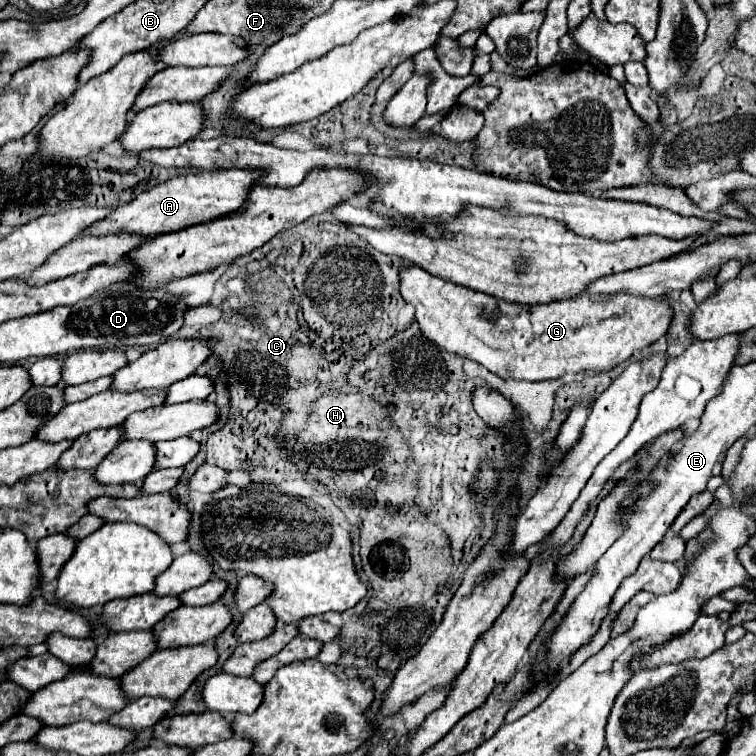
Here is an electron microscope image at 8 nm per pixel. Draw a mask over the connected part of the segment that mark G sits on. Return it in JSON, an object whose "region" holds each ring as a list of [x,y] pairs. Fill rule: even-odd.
{"region":[[[405,267],[401,269],[401,297],[411,303],[417,309],[417,323],[421,327],[421,333],[437,343],[439,347],[443,347],[449,353],[455,353],[459,357],[477,361],[479,365],[483,365],[485,369],[489,369],[491,373],[499,375],[501,379],[525,379],[525,381],[551,381],[551,379],[561,379],[567,373],[581,373],[581,371],[597,371],[597,373],[605,373],[611,371],[613,367],[617,367],[619,363],[623,363],[625,359],[629,359],[635,351],[641,351],[645,347],[649,347],[651,343],[655,343],[659,337],[663,337],[667,333],[667,327],[671,323],[671,309],[661,301],[661,299],[645,299],[645,297],[631,297],[631,295],[581,295],[581,297],[573,297],[573,299],[561,299],[561,301],[551,301],[545,305],[517,305],[517,303],[509,303],[509,301],[501,301],[495,299],[491,295],[483,295],[479,291],[455,285],[451,281],[439,279],[427,271],[423,271],[421,267]]]}

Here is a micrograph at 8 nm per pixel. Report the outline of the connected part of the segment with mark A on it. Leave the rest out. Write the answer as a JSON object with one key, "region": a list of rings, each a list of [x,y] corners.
{"region":[[[215,171],[199,175],[173,177],[157,187],[137,195],[133,201],[111,209],[111,215],[95,221],[85,229],[85,235],[139,235],[155,237],[163,233],[173,233],[209,219],[223,217],[239,207],[251,189],[251,181],[257,177],[255,171]]]}

